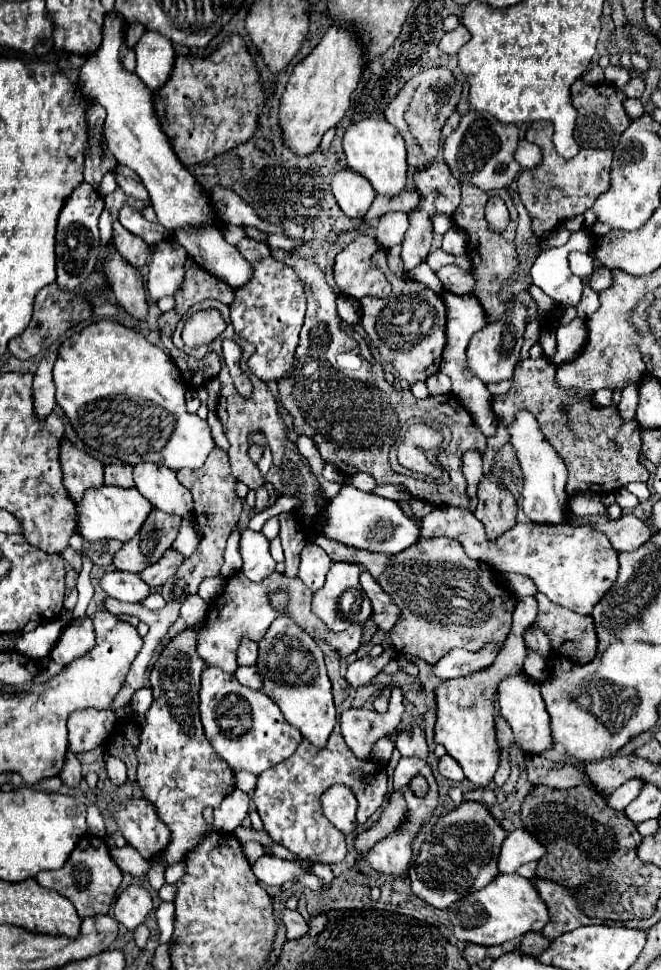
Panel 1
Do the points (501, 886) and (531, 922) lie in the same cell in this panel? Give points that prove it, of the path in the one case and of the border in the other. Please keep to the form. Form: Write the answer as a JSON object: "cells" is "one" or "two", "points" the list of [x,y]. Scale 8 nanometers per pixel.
{"cells":"one","points":[[506,912]]}

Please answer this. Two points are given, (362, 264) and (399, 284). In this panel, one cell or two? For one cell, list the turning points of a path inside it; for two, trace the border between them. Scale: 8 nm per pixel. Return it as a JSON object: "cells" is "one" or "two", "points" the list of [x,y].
{"cells":"two","points":[[382,297],[389,295],[391,285],[386,279],[384,272],[381,272],[372,263],[372,255],[377,250]]}

